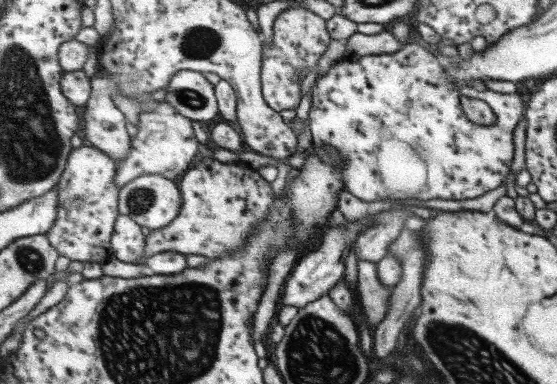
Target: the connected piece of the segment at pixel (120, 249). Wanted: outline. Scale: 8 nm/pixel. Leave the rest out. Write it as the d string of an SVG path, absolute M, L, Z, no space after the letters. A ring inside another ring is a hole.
M120 214L115 222L115 233L111 238L114 256L127 263L137 263L145 254L147 237L141 231L141 224L131 216Z

